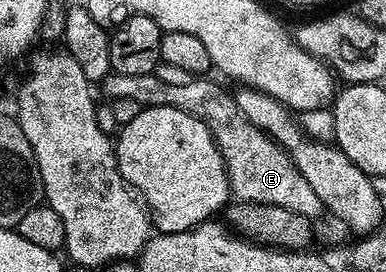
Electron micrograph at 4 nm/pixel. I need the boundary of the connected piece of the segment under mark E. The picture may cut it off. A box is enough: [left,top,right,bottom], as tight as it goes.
[100,72,324,218]

